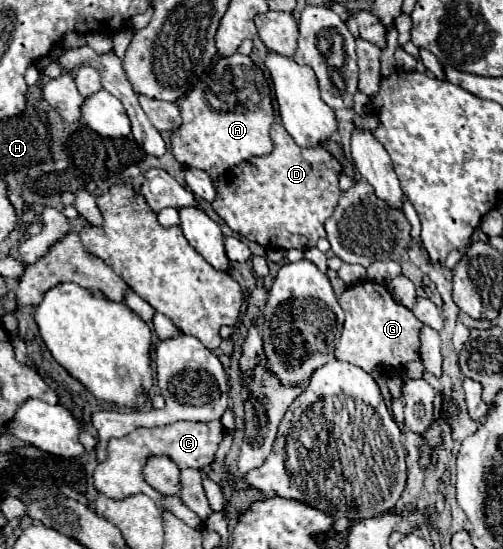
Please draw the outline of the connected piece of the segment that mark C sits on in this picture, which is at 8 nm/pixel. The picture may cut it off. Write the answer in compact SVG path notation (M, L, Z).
M178 421L172 425L164 425L164 427L152 427L152 429L136 429L130 435L122 437L122 439L110 439L108 441L108 457L106 461L96 465L94 471L94 487L112 497L112 499L124 499L128 495L136 495L136 493L144 493L148 497L152 497L156 504L166 510L171 511L176 517L183 520L186 525L194 527L194 529L204 529L202 519L192 513L186 507L180 498L174 496L160 495L158 491L154 491L142 475L142 469L146 465L146 461L150 457L166 455L171 457L174 463L178 463L178 467L196 467L202 469L206 465L210 465L214 461L214 453L220 445L220 441L224 439L222 435L224 427L220 421L210 421L210 423L190 423L190 421Z

